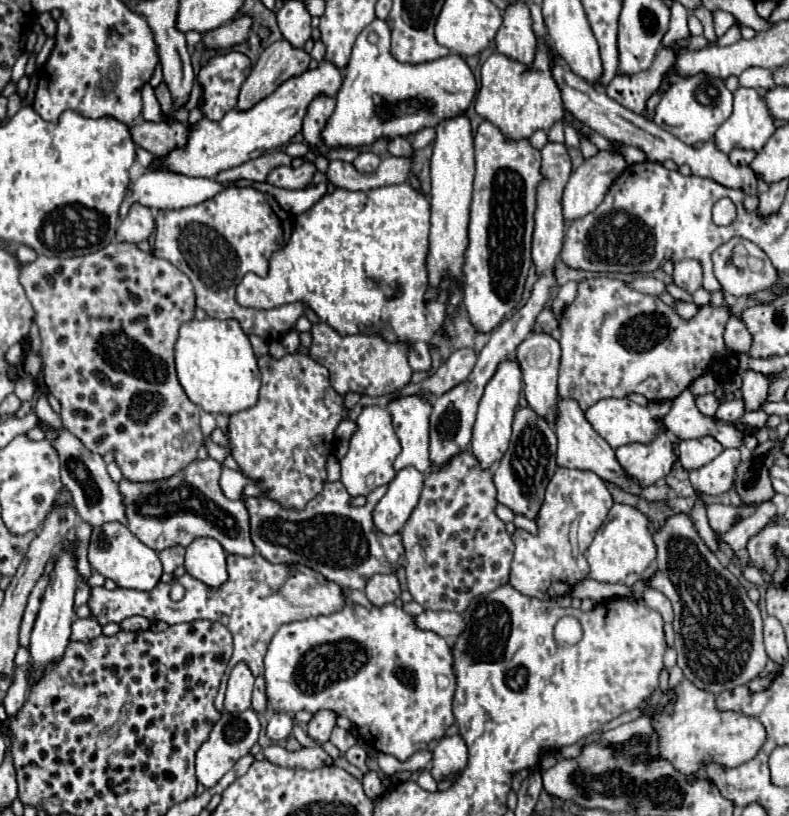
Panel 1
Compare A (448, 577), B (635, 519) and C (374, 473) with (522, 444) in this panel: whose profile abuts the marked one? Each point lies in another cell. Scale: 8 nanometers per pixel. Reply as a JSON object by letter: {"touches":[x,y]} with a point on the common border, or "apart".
{"A":{"touches":[495,486]},"B":"apart","C":"apart"}

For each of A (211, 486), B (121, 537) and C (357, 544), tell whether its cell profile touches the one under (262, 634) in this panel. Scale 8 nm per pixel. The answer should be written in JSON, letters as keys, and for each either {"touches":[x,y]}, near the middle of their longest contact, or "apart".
{"A":{"touches":[241,555]},"B":{"touches":[140,589]},"C":{"touches":[301,565]}}

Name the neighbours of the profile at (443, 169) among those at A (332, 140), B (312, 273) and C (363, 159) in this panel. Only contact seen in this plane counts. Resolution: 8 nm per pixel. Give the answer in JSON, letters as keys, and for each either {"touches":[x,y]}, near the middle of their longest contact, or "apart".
{"A":{"touches":[449,117]},"B":{"touches":[426,260]},"C":"apart"}

